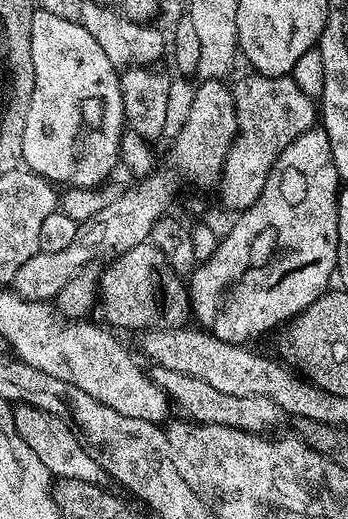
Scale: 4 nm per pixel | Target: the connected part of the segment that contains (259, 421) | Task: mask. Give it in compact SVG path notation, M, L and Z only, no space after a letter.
M157 366L151 367L148 372L152 382L164 390L164 394L169 396L175 409L183 408L187 417L193 418L202 424L217 426L219 429L244 430L245 432L265 433L265 428L274 428L284 419L282 408L272 402L272 398L260 398L259 396L233 396L232 394L222 394L208 382L200 382L200 378L192 378L188 374L182 374L176 370L168 370Z

